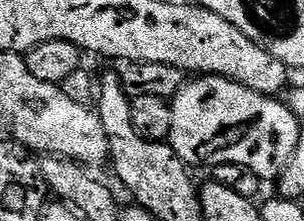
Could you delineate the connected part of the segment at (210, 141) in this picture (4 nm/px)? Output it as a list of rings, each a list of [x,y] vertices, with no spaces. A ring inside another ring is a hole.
[[[197,76],[189,81],[193,82],[187,83],[173,100],[171,99],[167,142],[189,168],[212,168],[227,164],[227,160],[223,160],[223,152],[215,152],[217,148],[221,148],[221,144],[227,142],[225,128],[241,124],[239,120],[243,116],[251,118],[245,110],[251,110],[253,100],[261,94],[226,78]]]

